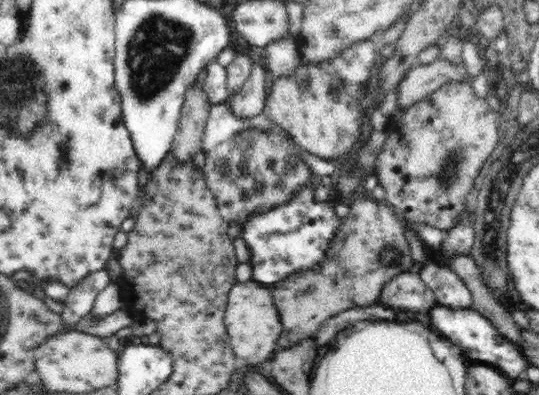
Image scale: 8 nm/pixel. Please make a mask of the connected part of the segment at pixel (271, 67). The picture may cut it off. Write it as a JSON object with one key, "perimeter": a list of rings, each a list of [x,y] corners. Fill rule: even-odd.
{"perimeter":[[[280,39],[262,50],[262,63],[266,71],[277,79],[292,75],[302,64],[299,42],[295,39]]]}

